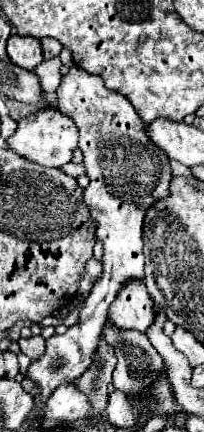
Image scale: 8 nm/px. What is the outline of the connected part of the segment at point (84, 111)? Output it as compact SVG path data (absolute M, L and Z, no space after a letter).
M71 66L71 70L61 78L57 96L57 108L73 118L79 128L83 166L87 168L87 176L91 180L83 192L83 198L91 220L95 222L95 234L105 246L105 254L103 276L93 286L89 298L83 302L83 308L79 310L79 322L73 324L63 336L53 334L47 340L45 354L31 362L27 370L29 378L35 380L41 388L41 402L49 398L59 382L73 382L91 366L109 306L127 282L145 278L141 240L143 216L157 198L163 198L169 192L167 188L173 178L169 158L145 138L145 122L141 122L137 112L133 112L133 106L127 98L117 92L109 92L103 86L101 76L89 74L79 66Z

